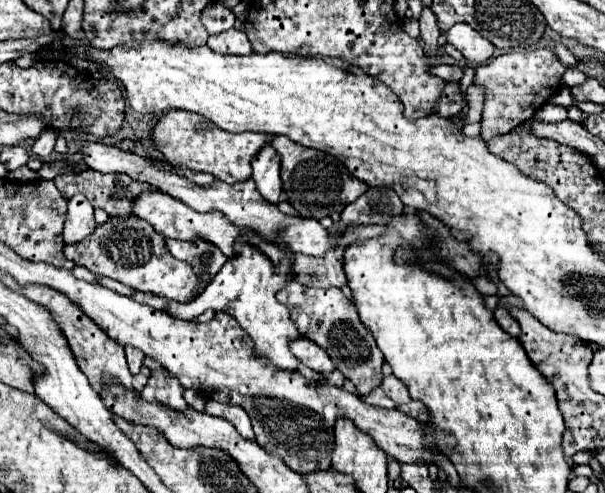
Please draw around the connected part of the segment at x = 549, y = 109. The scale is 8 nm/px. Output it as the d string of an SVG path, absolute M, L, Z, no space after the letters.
M549 102L535 114L535 118L539 118L541 122L563 122L567 118L567 108Z

